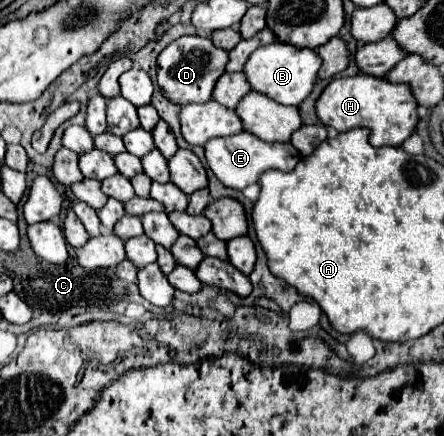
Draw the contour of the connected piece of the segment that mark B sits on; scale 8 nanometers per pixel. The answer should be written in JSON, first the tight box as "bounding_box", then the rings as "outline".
{"bounding_box":[244,41,320,107],"outline":[[[280,41],[256,49],[244,65],[244,73],[246,73],[246,81],[250,83],[250,89],[274,99],[276,103],[294,105],[294,107],[300,105],[310,95],[318,69],[320,69],[320,57],[316,55],[316,51],[296,49]]]}

